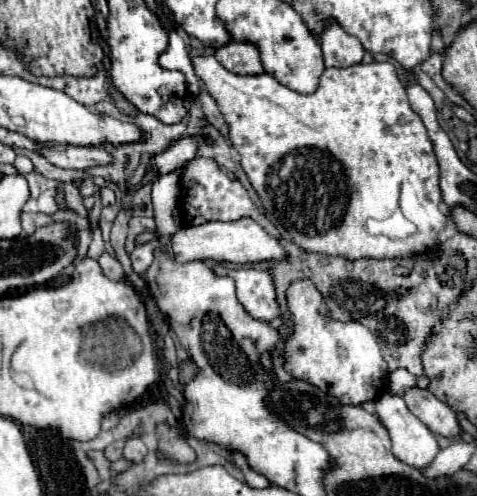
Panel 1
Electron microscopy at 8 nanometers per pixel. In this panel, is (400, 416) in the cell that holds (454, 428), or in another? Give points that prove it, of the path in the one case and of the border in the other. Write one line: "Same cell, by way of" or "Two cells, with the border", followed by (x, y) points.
Two cells, with the border (402, 396), (408, 409), (428, 429), (431, 429), (432, 433), (435, 433), (441, 439)

